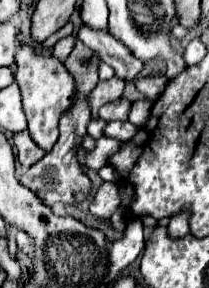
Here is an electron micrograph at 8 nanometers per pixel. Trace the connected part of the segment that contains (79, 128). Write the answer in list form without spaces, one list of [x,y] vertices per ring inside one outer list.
[[[76,105],[66,113],[60,121],[60,139],[54,145],[50,153],[46,153],[38,163],[34,163],[22,177],[20,183],[34,191],[46,205],[56,205],[56,203],[66,203],[66,205],[76,205],[82,203],[90,191],[92,191],[92,181],[88,179],[84,167],[78,161],[78,149],[82,145],[84,135],[88,133],[88,123],[90,123],[90,109],[86,105]]]

